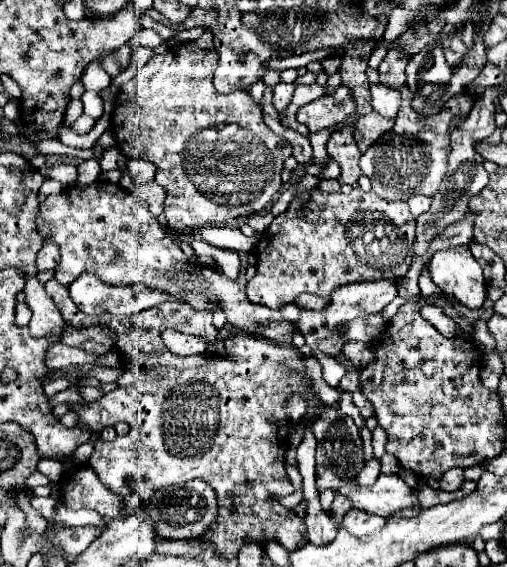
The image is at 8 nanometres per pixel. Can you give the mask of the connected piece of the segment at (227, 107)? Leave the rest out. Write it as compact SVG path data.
M205 28L197 40L177 44L139 68L137 76L119 90L113 110L111 130L119 150L129 158L145 158L157 166L155 182L167 190L165 216L169 226L177 230L203 228L261 212L281 190L283 162L291 156L289 144L265 126L263 114L251 94L233 92L231 96L221 96L215 92L211 82L215 64L211 30Z

